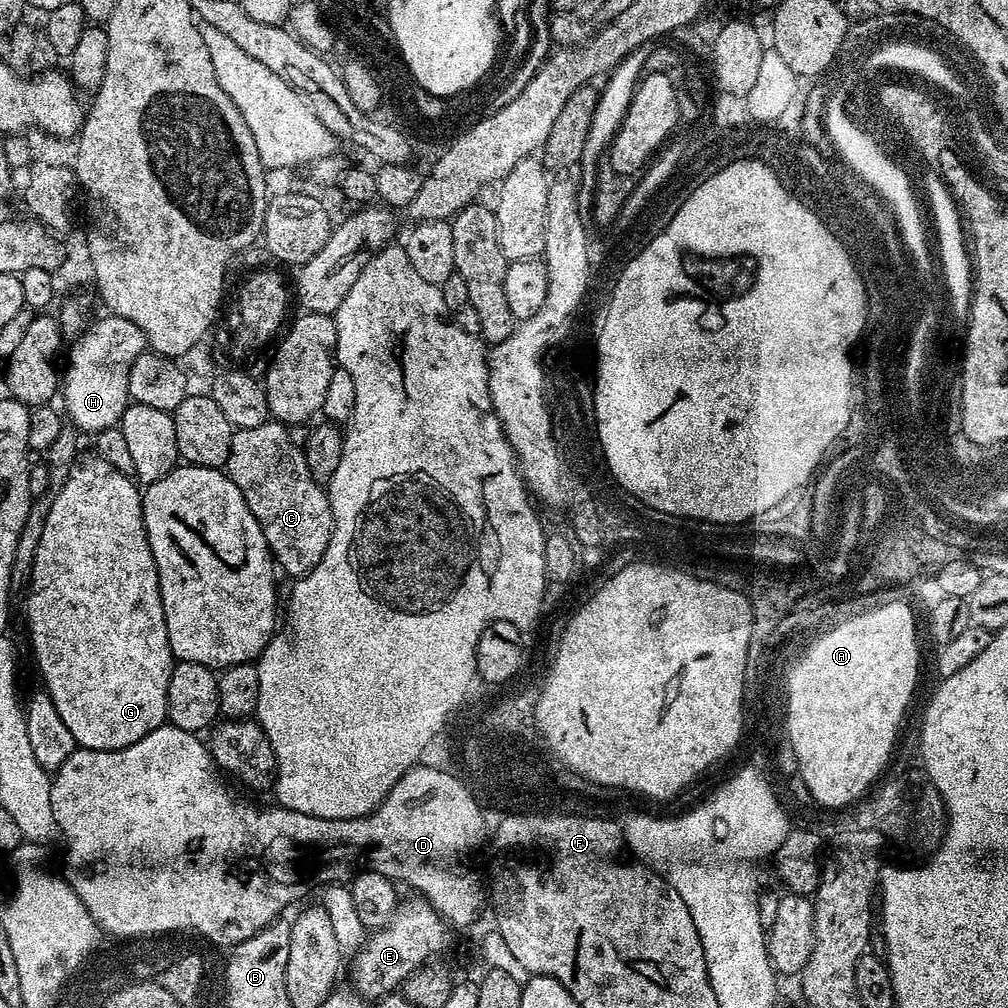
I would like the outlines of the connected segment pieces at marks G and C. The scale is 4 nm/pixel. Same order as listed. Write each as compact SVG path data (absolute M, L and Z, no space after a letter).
M84 456L68 472L64 485L56 492L48 513L44 516L44 525L40 528L40 537L36 540L36 553L32 556L32 585L28 588L28 636L32 639L32 652L36 655L36 664L40 667L40 676L48 697L54 702L66 730L81 749L89 752L120 752L134 742L146 738L155 728L165 723L168 714L168 687L174 657L166 634L166 618L162 610L162 594L158 582L158 570L154 566L154 554L144 525L144 502L141 489L132 476L122 474L110 466L110 462L101 456Z
M279 422L235 429L226 471L234 486L242 490L242 498L250 514L254 514L260 523L275 563L279 567L281 564L295 578L303 578L324 557L332 521L320 517L326 512L325 497L313 484L308 467L298 448L296 452L288 432L289 429Z

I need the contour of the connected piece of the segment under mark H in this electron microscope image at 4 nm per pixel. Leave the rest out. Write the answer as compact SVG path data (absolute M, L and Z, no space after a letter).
M104 314L104 317L101 318L97 324L89 323L87 327L83 329L75 337L76 345L73 346L72 349L68 352L68 369L63 369L62 372L62 396L64 392L64 408L63 411L66 413L68 411L68 416L72 419L72 424L76 428L81 428L84 432L89 432L89 434L95 434L97 432L101 432L102 430L106 430L107 428L115 428L120 423L120 419L124 417L124 411L128 409L130 403L130 397L128 395L128 379L130 378L130 366L133 364L135 360L140 356L140 353L145 351L146 345L144 342L144 335L142 334L142 330L138 330L138 326L134 326L132 322L126 322L124 318L121 316L113 316L111 314Z

